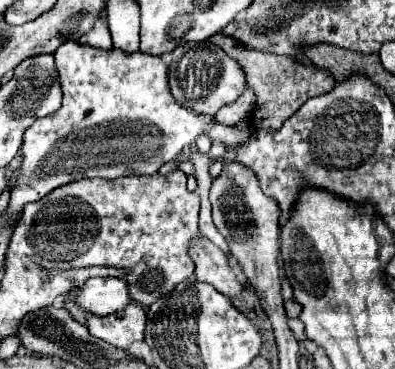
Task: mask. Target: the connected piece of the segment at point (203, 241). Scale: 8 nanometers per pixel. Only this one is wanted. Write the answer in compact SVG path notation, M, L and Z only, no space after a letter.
M193 238L189 244L189 256L195 262L195 278L211 284L225 296L239 296L243 284L237 280L227 256L207 238Z

